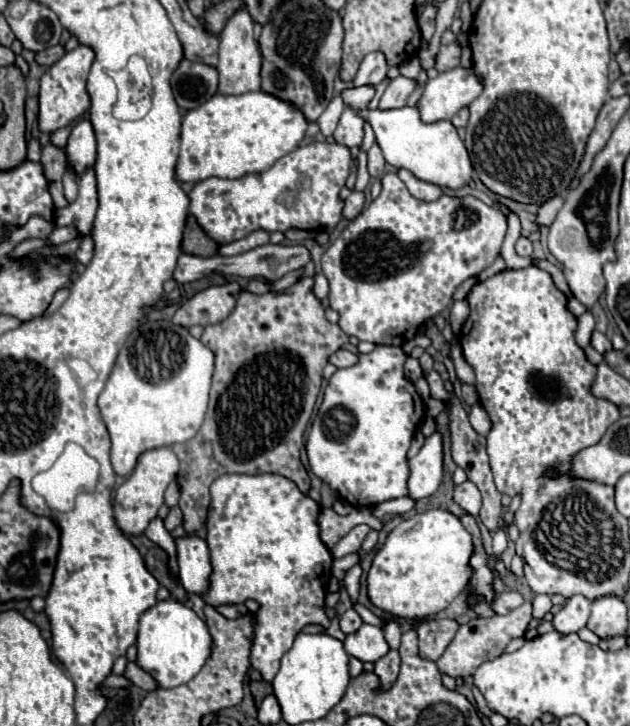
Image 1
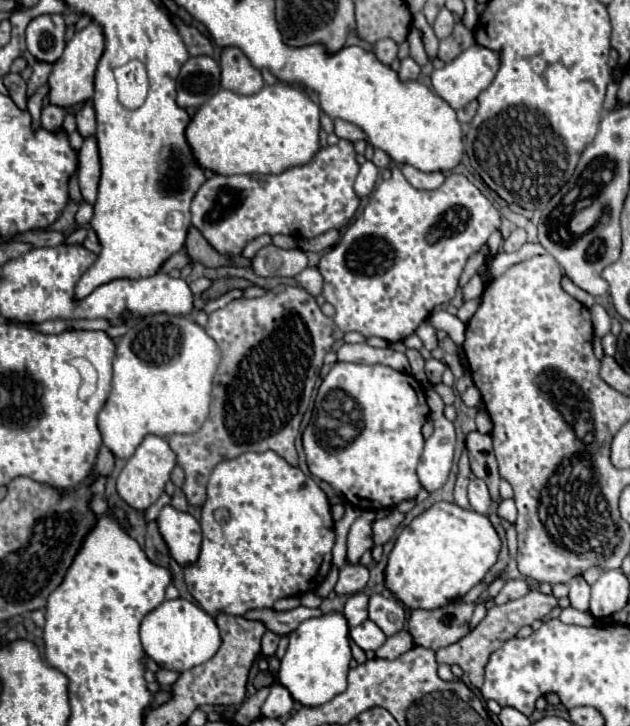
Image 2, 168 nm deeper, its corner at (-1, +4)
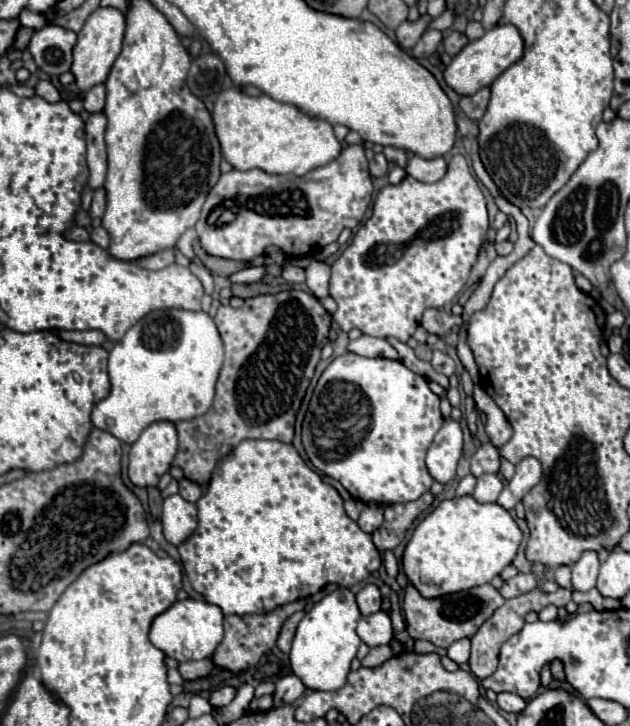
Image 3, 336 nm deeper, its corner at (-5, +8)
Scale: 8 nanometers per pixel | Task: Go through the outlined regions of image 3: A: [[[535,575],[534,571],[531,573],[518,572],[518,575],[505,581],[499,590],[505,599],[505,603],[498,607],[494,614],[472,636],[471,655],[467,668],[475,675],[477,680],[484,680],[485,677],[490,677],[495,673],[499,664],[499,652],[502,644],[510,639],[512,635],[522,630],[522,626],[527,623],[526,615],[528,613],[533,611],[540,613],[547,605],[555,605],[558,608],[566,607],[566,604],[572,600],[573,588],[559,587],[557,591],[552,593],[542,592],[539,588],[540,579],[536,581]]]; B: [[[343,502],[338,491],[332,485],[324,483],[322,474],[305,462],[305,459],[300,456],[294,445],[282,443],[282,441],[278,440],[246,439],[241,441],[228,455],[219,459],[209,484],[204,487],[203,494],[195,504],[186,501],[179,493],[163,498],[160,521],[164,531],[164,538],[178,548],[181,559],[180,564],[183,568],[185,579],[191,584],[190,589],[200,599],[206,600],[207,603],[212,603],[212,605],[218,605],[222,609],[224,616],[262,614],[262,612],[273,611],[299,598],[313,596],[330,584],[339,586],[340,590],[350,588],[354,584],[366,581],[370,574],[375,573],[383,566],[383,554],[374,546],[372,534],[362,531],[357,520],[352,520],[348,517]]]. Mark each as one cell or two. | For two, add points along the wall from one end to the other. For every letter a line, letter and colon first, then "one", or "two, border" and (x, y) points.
A: two, border (538, 588), (533, 588), (528, 592), (505, 600)
B: two, border (195, 503), (197, 524), (194, 530), (177, 546)

